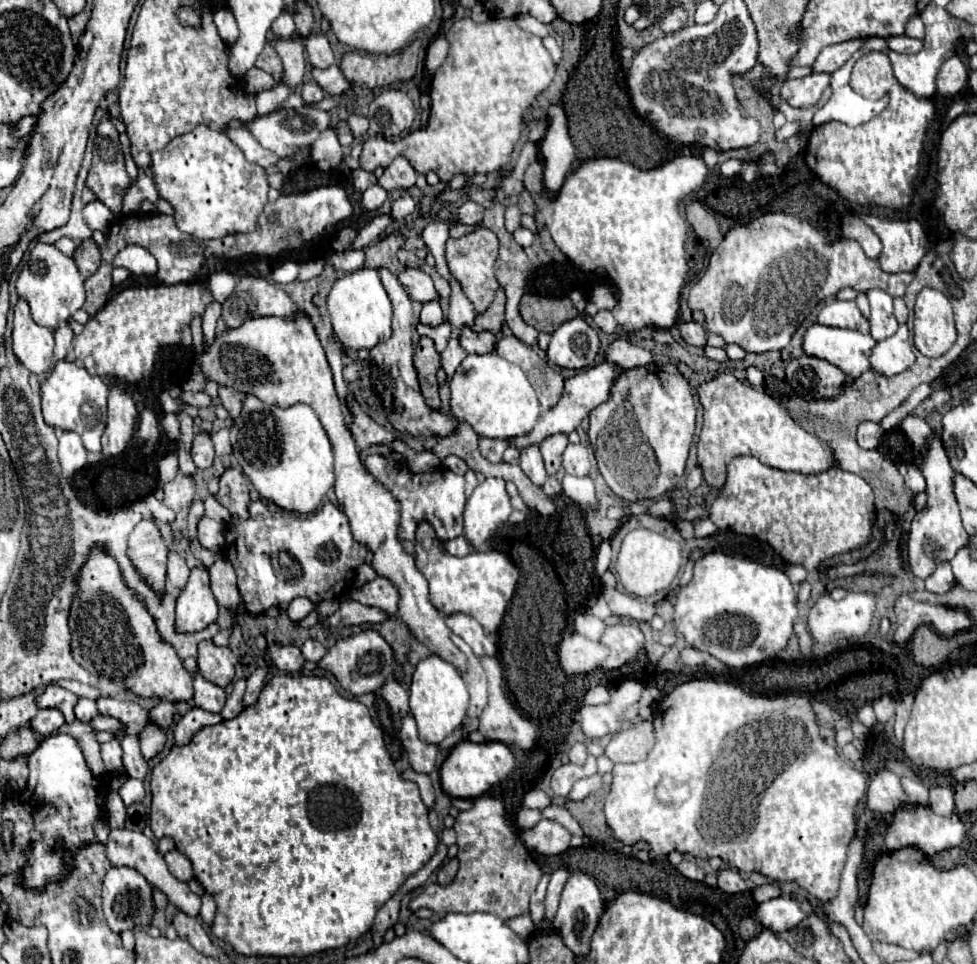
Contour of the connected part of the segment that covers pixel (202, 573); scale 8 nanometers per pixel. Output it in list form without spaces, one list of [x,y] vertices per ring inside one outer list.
[[[193,568],[187,586],[177,598],[175,630],[191,634],[207,628],[217,620],[217,602],[209,588],[207,568]]]

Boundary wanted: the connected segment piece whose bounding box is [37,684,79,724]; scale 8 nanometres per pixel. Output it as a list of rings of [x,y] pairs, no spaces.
[[[51,684],[51,686],[45,688],[45,692],[41,692],[37,696],[37,706],[39,708],[57,708],[57,710],[61,710],[61,714],[65,716],[65,722],[71,724],[75,720],[73,708],[75,708],[77,700],[79,698],[73,692],[61,688],[61,686]]]

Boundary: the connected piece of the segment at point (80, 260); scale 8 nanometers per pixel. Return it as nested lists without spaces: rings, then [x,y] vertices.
[[[87,238],[87,240],[83,240],[77,246],[77,250],[73,254],[73,260],[75,260],[81,276],[83,278],[89,278],[89,276],[93,276],[97,272],[99,264],[101,264],[101,250],[95,244],[93,238]]]

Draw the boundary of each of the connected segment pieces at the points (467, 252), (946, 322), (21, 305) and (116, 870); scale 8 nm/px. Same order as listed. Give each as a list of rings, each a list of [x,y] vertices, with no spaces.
[[[479,226],[475,232],[467,234],[467,236],[461,236],[461,238],[449,238],[447,240],[447,264],[449,264],[449,270],[453,272],[453,276],[457,278],[457,282],[461,284],[465,296],[471,300],[471,304],[475,306],[477,314],[485,312],[487,306],[493,302],[493,296],[495,296],[495,290],[499,288],[497,284],[497,278],[495,278],[495,260],[497,260],[497,248],[499,248],[499,242],[497,242],[497,236]]]
[[[923,288],[915,302],[915,348],[929,358],[943,356],[957,338],[953,308],[947,296],[932,288]]]
[[[19,298],[15,304],[15,322],[13,322],[13,352],[19,362],[33,374],[45,374],[53,358],[53,330],[39,326],[31,318],[29,304]]]
[[[113,866],[103,880],[103,912],[105,912],[107,924],[115,932],[123,932],[125,928],[133,928],[137,924],[149,926],[153,916],[151,884],[135,868]]]

